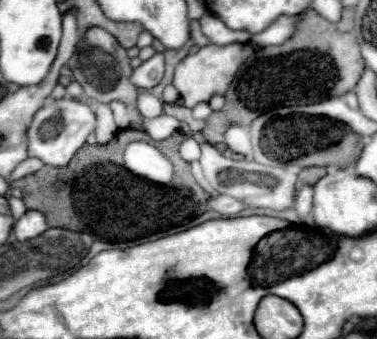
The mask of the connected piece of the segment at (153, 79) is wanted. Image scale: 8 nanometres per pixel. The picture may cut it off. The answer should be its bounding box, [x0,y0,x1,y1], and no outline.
[131,52,165,90]

